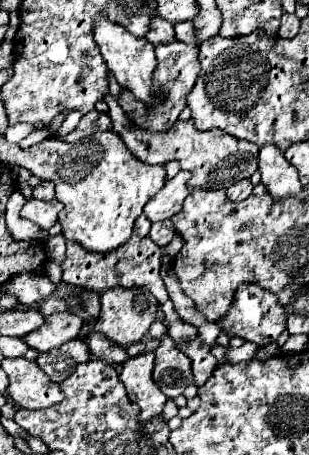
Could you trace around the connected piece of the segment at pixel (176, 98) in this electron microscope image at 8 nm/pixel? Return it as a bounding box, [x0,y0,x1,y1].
[119,41,199,131]

